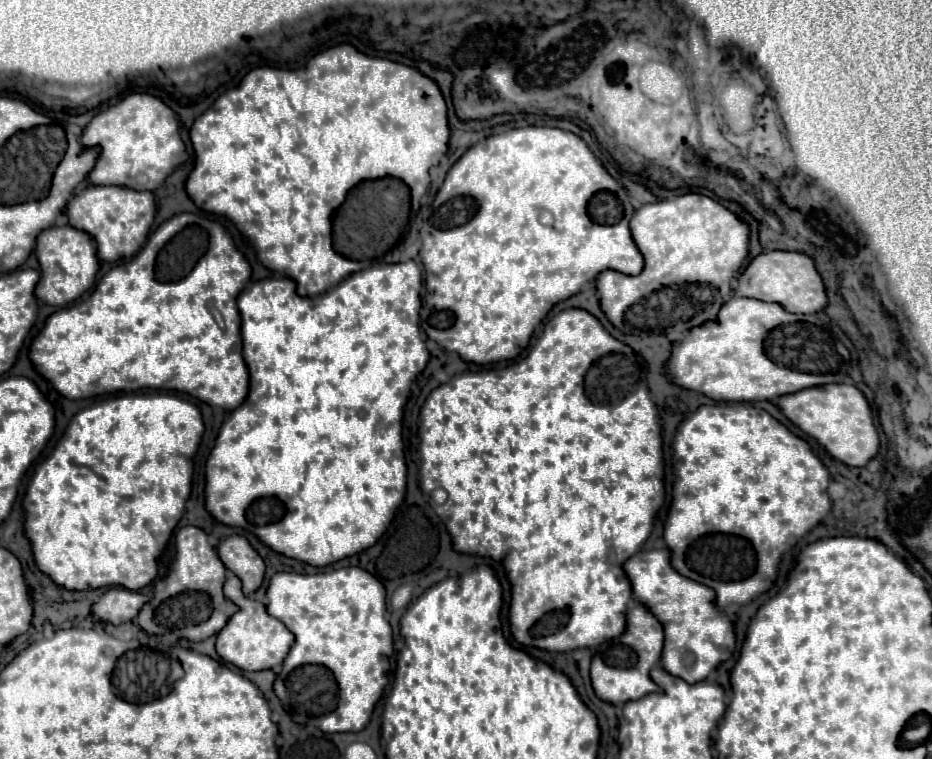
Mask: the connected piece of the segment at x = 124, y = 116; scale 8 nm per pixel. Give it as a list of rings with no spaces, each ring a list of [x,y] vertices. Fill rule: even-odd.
[[[130,94],[116,106],[100,112],[84,128],[84,146],[102,146],[102,154],[88,174],[90,184],[116,184],[134,190],[156,190],[180,164],[188,160],[180,138],[176,112],[152,94]]]

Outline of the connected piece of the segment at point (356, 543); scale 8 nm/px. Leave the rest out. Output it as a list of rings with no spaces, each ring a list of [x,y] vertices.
[[[416,260],[398,264],[374,264],[370,268],[348,276],[328,294],[302,298],[296,294],[296,284],[290,278],[266,278],[248,286],[238,298],[238,310],[242,314],[242,338],[244,360],[250,370],[250,392],[242,406],[238,406],[224,422],[216,446],[206,462],[206,510],[222,524],[244,528],[256,534],[272,550],[308,562],[312,566],[326,566],[336,560],[358,554],[378,542],[392,522],[398,506],[406,494],[406,460],[402,442],[402,408],[410,394],[410,386],[428,364],[428,350],[418,326],[420,318],[420,290],[422,290],[422,266]]]

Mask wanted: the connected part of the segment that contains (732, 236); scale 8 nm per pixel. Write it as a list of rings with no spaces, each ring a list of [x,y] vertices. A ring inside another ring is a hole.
[[[684,194],[672,200],[662,200],[654,204],[644,204],[630,222],[632,236],[646,260],[644,270],[638,276],[626,276],[616,270],[604,270],[598,276],[598,294],[600,306],[608,320],[626,334],[652,332],[652,334],[670,334],[670,332],[688,332],[694,326],[714,320],[722,304],[732,296],[732,280],[738,276],[738,270],[748,256],[750,226],[740,220],[734,212],[724,208],[720,202],[704,194]]]

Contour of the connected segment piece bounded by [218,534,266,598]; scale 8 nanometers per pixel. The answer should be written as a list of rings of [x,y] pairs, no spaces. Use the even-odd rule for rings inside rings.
[[[228,536],[218,546],[220,560],[226,564],[228,570],[232,570],[242,580],[242,588],[246,596],[254,596],[254,592],[264,582],[266,564],[262,556],[252,548],[252,544],[244,536]],[[258,580],[258,582],[256,582]]]

